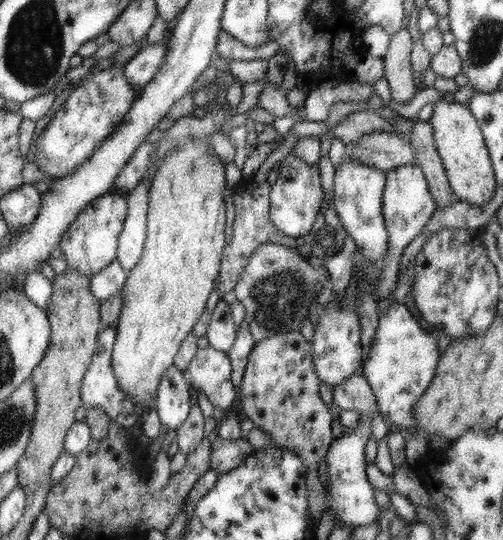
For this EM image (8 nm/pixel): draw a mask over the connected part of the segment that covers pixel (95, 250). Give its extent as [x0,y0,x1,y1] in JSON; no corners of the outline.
[59,192,127,278]

